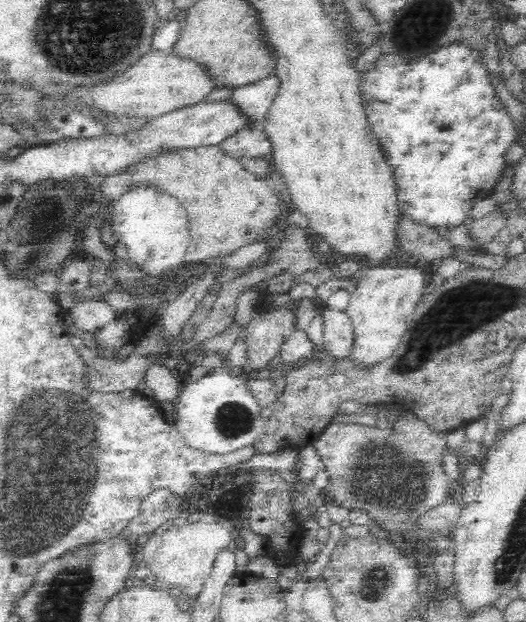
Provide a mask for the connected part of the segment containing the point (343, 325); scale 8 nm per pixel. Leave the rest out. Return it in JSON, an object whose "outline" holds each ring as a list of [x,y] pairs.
{"outline":[[[328,307],[322,311],[322,320],[324,320],[324,339],[322,343],[324,349],[334,360],[346,357],[354,340],[352,321],[345,312],[339,312]]]}

